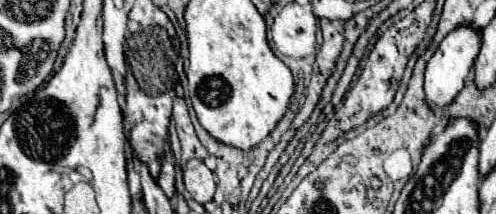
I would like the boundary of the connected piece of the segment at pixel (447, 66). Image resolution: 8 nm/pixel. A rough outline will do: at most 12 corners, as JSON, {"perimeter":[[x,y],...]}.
{"perimeter":[[458,25],[426,65],[430,105],[450,105],[480,51],[480,29]]}

